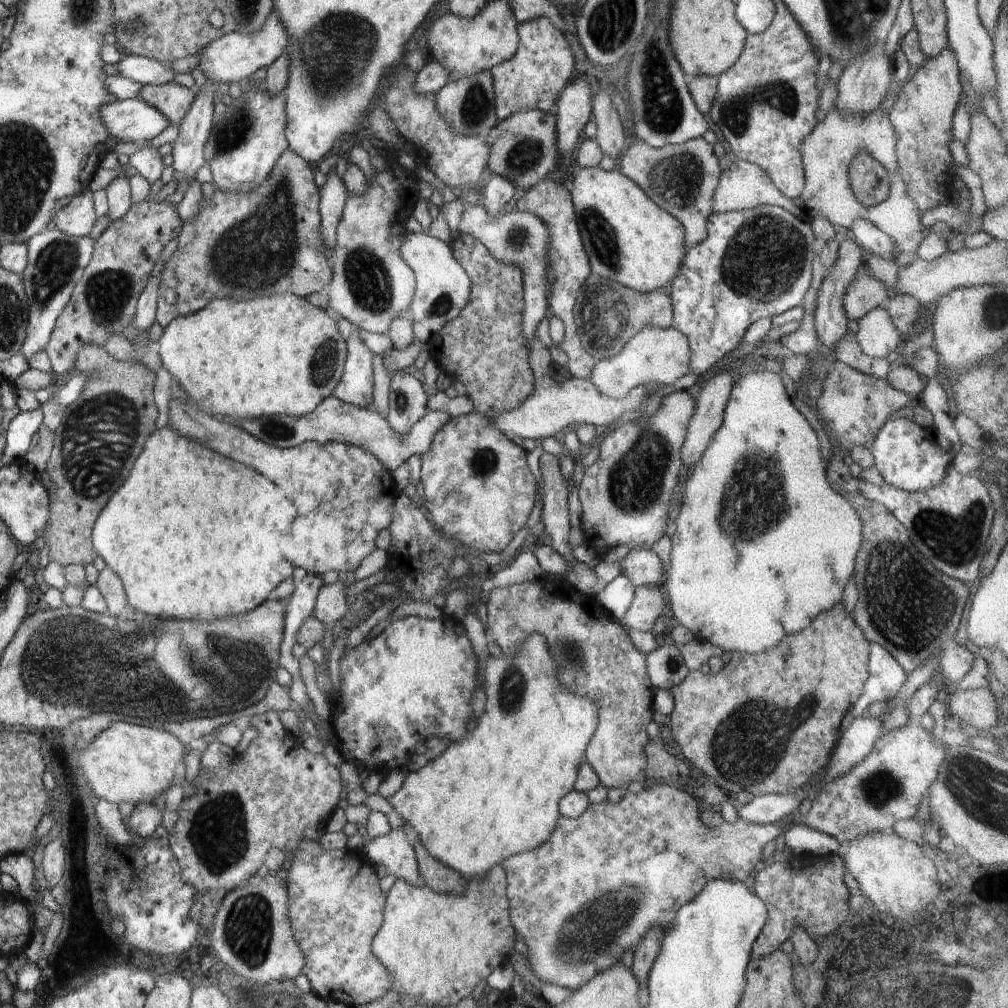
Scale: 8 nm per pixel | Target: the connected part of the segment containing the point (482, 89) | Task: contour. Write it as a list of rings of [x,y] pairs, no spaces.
[[[491,71],[480,72],[476,76],[464,76],[456,82],[444,85],[436,94],[436,110],[450,124],[454,134],[460,136],[480,136],[486,138],[495,126],[498,118],[494,108],[494,90]]]

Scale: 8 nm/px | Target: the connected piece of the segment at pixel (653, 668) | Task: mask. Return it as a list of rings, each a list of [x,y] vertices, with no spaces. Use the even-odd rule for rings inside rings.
[[[660,643],[656,650],[646,655],[646,664],[648,678],[655,689],[669,691],[688,676],[689,669],[673,643]]]

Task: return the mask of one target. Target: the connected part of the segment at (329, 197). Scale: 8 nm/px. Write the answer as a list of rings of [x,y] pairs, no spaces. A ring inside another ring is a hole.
[[[336,171],[330,172],[326,178],[326,184],[319,190],[319,207],[322,222],[320,222],[320,234],[324,246],[332,250],[336,248],[336,229],[342,216],[345,200],[349,194],[342,177]]]

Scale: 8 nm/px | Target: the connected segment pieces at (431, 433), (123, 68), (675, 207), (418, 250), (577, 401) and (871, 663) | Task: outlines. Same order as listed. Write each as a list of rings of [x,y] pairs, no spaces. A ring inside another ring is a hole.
[[[330,395],[316,406],[314,412],[310,412],[304,418],[292,418],[292,416],[258,416],[254,420],[232,420],[232,418],[224,418],[224,416],[215,418],[220,422],[236,424],[242,430],[246,430],[248,434],[256,437],[257,440],[278,448],[287,449],[310,441],[317,442],[319,445],[327,442],[343,442],[352,444],[352,446],[360,446],[360,448],[364,448],[364,452],[370,452],[388,470],[393,471],[399,466],[405,466],[410,456],[425,453],[430,448],[436,432],[448,422],[450,417],[446,412],[428,410],[426,416],[422,416],[418,420],[418,424],[412,428],[412,432],[408,432],[406,436],[400,436],[398,432],[396,434],[392,432],[392,426],[388,426],[385,417],[380,413],[358,408]]]
[[[127,55],[116,63],[118,76],[138,82],[142,86],[158,86],[172,81],[177,74],[169,63],[142,58],[142,56]]]
[[[703,137],[684,144],[654,148],[644,142],[632,144],[617,160],[617,169],[635,182],[650,200],[671,214],[684,228],[684,246],[700,244],[708,238],[708,216],[712,214],[712,196],[721,175],[713,145]]]
[[[416,232],[408,235],[401,248],[402,260],[414,271],[416,290],[412,296],[409,312],[413,320],[414,341],[429,343],[444,325],[454,320],[471,292],[471,280],[451,251],[451,244],[443,242],[428,233]]]
[[[534,376],[534,392],[524,400],[518,408],[508,412],[496,412],[488,417],[492,426],[498,428],[505,435],[520,436],[520,438],[543,439],[553,436],[559,438],[561,431],[568,426],[578,423],[594,424],[595,426],[608,426],[624,412],[634,412],[641,408],[642,401],[650,388],[645,385],[636,386],[624,398],[610,398],[600,394],[600,391],[590,382],[590,379],[579,379],[569,376],[563,382],[557,382],[550,376]]]
[[[870,643],[868,648],[868,680],[864,682],[860,698],[850,708],[850,714],[855,717],[862,717],[862,714],[876,702],[890,702],[890,698],[894,698],[908,680],[904,668],[882,646]]]

